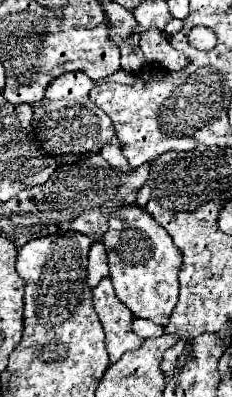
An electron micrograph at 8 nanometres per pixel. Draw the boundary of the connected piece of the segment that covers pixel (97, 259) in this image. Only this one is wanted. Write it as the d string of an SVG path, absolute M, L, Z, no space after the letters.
M95 242L91 246L91 252L89 252L89 286L95 288L105 276L109 276L109 266L107 266L107 252L105 252L105 246L103 242Z

